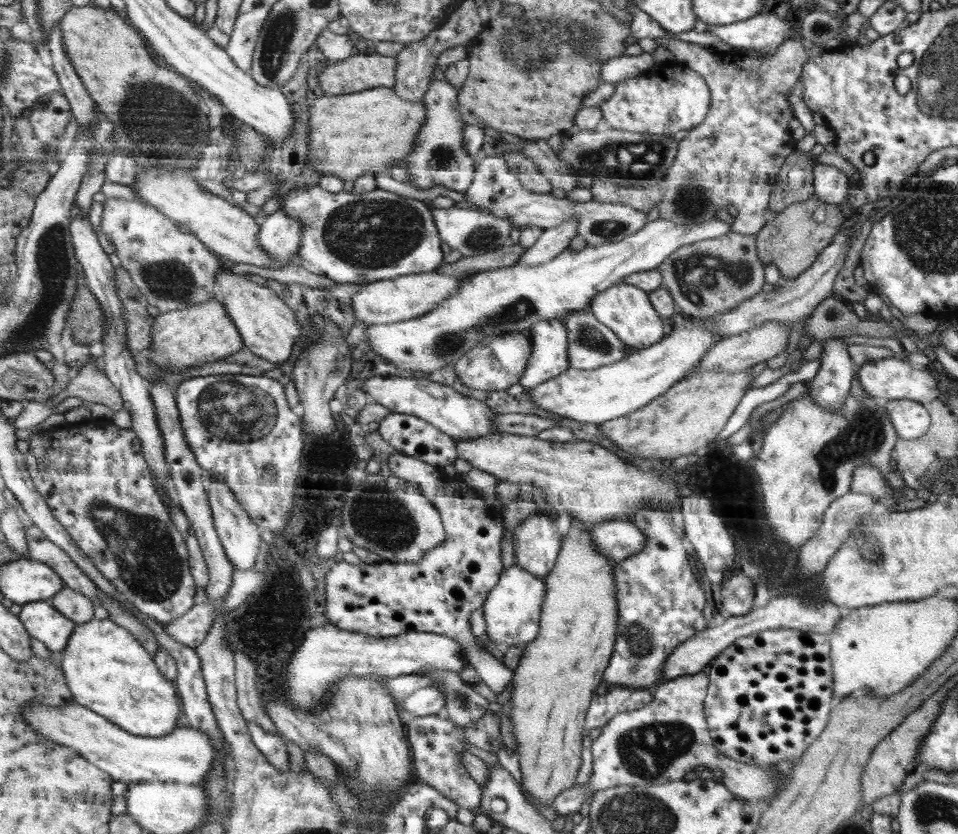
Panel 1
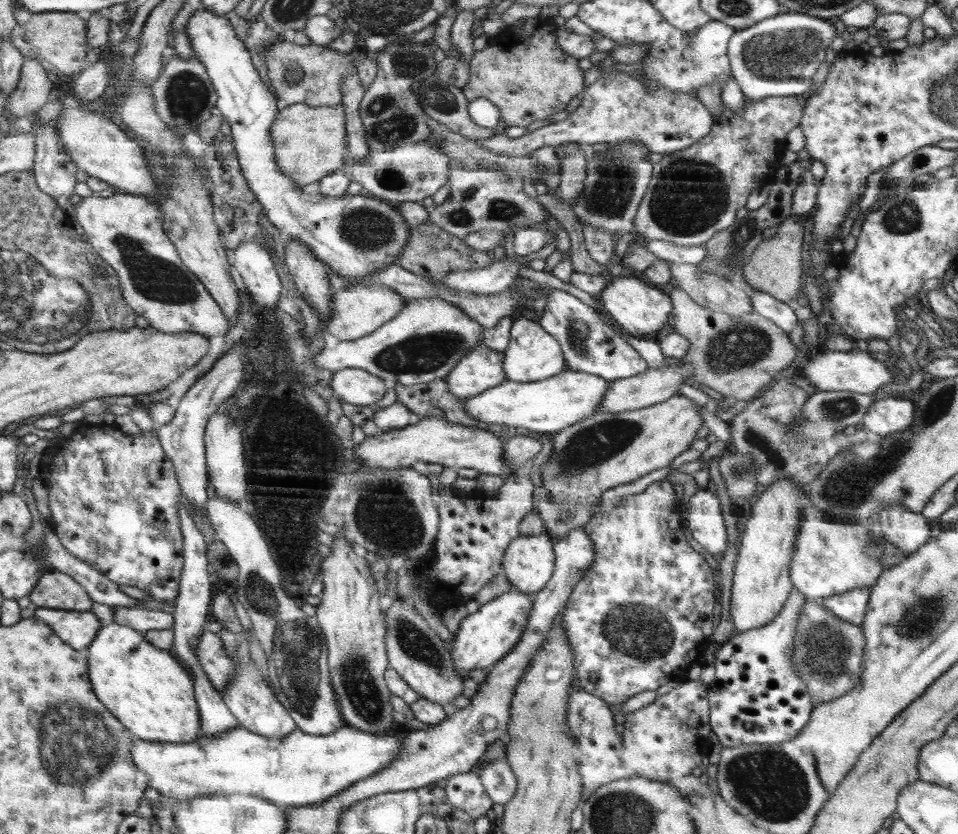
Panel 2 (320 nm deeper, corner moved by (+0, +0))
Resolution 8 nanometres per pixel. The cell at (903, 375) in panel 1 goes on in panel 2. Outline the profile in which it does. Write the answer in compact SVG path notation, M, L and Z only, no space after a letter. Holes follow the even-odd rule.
M860 350L827 351L816 355L803 368L806 381L820 391L848 390L862 394L874 393L888 382L892 383L892 370L884 361L878 362L872 354Z

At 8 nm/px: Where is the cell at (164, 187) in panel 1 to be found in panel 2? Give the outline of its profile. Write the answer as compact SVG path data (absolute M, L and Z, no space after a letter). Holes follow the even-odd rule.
M78 104L64 105L59 118L52 124L55 124L60 142L66 148L66 155L89 177L99 178L103 184L114 186L117 192L140 195L150 200L160 198L152 196L158 194L158 186L156 182L152 182L154 178L146 168L144 150L134 142L134 138L128 138L116 124L96 114L96 111L85 112L84 107Z

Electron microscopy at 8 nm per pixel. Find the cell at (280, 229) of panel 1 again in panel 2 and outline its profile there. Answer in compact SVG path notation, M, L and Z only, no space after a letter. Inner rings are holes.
M256 241L246 242L231 251L236 274L251 302L274 307L281 295L282 283L269 251Z

